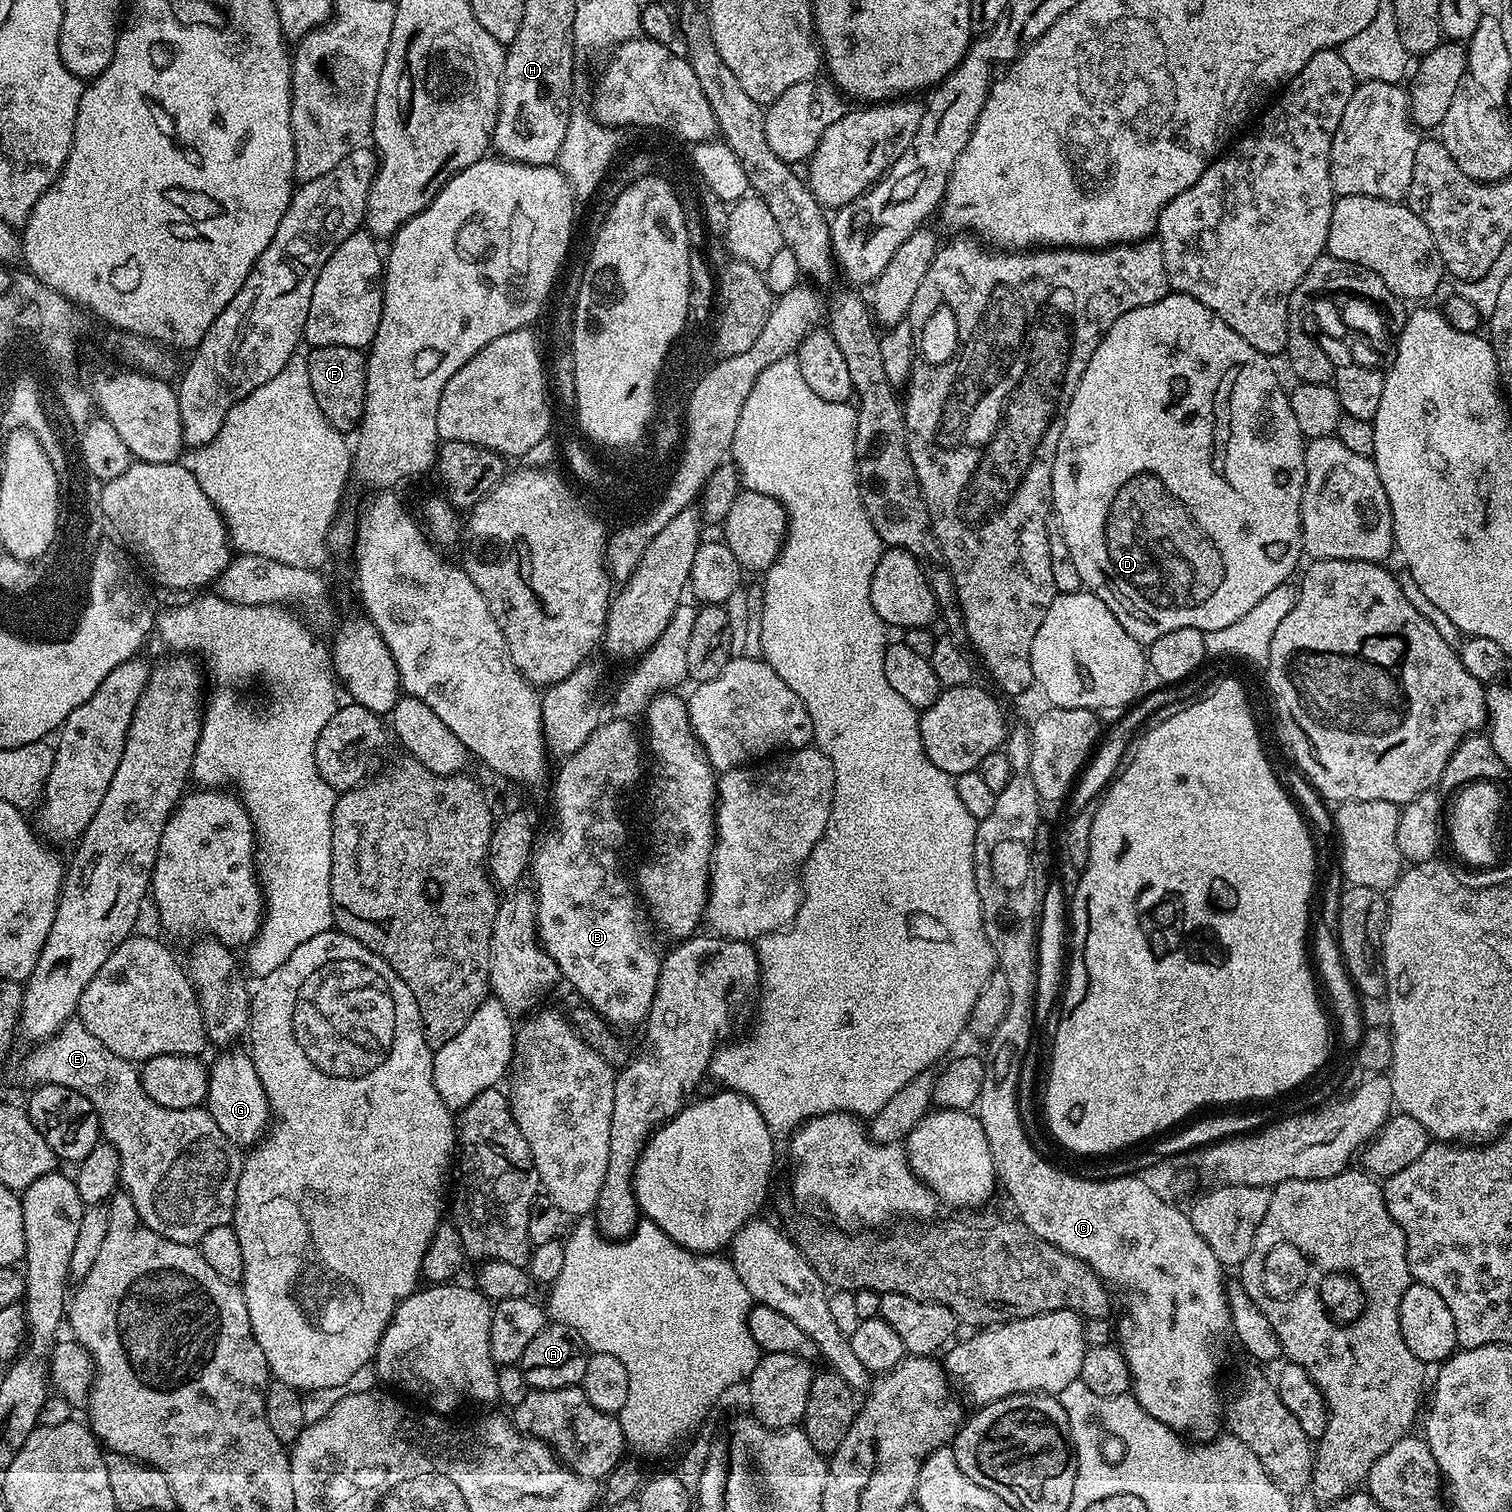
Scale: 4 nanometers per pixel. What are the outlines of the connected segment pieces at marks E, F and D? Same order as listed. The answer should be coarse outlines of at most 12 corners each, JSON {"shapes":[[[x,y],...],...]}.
{"shapes":[[[78,1018],[33,1047],[43,1083],[85,1096],[129,1193],[212,1132],[164,1108]],[[359,348],[309,351],[306,375],[328,427],[364,417],[366,356]],[[1169,294],[1110,326],[1052,507],[1141,645],[1302,557],[1268,357]]]}

